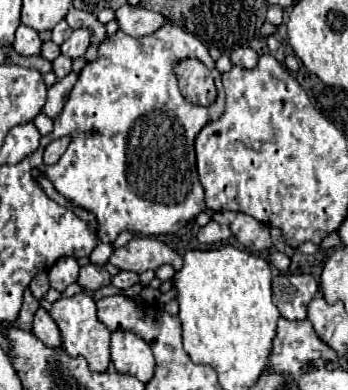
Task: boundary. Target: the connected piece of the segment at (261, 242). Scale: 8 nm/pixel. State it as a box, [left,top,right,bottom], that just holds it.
[213,211,273,253]

